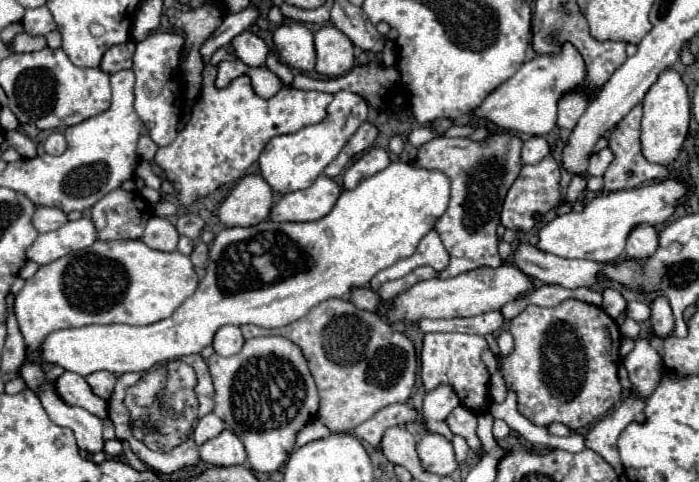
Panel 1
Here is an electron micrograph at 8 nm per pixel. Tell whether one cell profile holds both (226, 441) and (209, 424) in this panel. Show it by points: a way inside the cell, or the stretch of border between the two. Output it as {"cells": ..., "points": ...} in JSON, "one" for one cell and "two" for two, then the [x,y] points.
{"cells":"two","points":[[199,446],[206,443],[206,441],[209,441],[210,439],[217,437],[218,435],[220,435],[220,433],[222,433],[222,431],[225,430]]}

